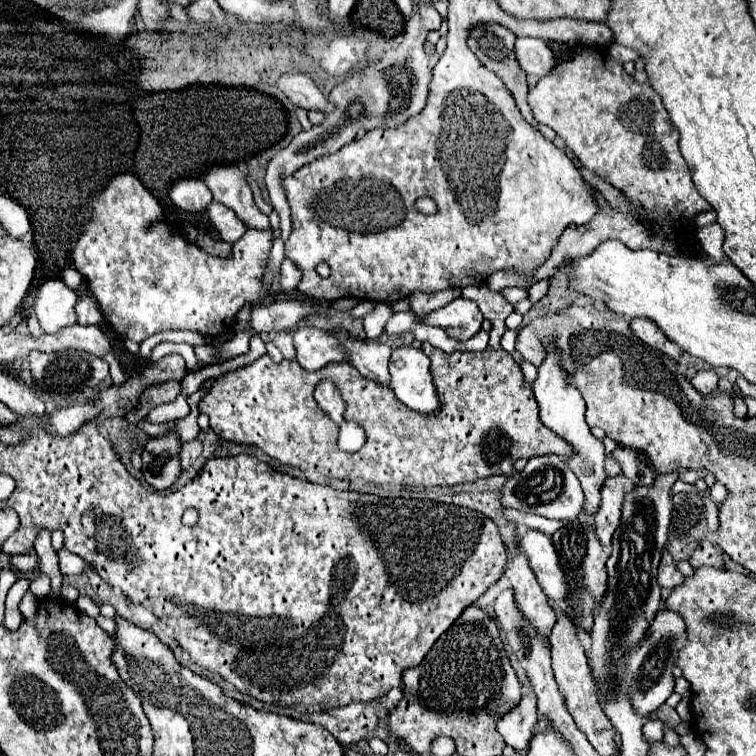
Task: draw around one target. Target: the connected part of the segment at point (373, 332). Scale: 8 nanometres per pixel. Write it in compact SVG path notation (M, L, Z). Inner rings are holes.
M376 303L374 311L364 317L364 331L368 339L378 339L384 333L388 319L392 317L392 307L386 303Z

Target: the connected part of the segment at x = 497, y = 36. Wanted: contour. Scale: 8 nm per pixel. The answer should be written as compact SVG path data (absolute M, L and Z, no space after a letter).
M486 25L486 27L476 27L476 29L474 29L474 35L470 35L470 49L472 49L472 51L478 55L478 59L486 65L486 69L490 69L492 73L496 73L496 75L502 79L502 83L506 85L506 89L512 93L512 97L514 97L514 101L516 101L516 107L518 107L518 111L522 113L522 117L524 117L530 125L538 127L538 121L534 119L532 109L528 107L528 101L526 101L526 97L528 97L528 81L526 81L526 73L520 69L520 63L518 63L518 59L516 59L514 41L516 41L516 35L510 33L508 29L504 29L502 25Z

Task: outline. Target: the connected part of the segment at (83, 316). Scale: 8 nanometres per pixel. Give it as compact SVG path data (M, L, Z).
M82 297L76 305L76 315L78 315L78 323L82 325L94 325L102 321L102 313L94 297Z

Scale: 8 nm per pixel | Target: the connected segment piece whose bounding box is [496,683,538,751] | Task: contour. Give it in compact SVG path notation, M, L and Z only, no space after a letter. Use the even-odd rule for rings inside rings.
M530 683L522 685L522 701L506 713L498 721L498 733L504 737L504 741L514 747L514 751L526 751L530 747L530 739L534 735L534 727L538 723L536 717L536 703L534 693L530 691Z

